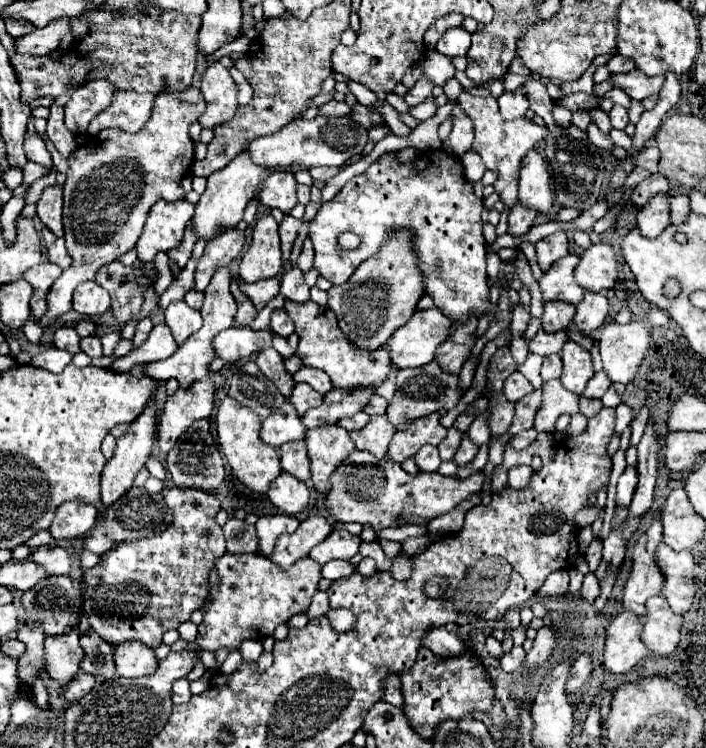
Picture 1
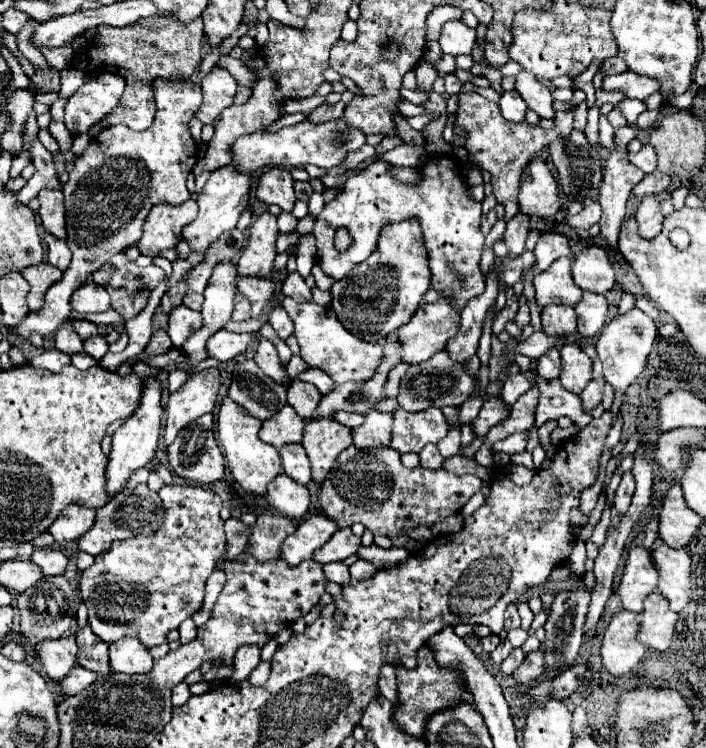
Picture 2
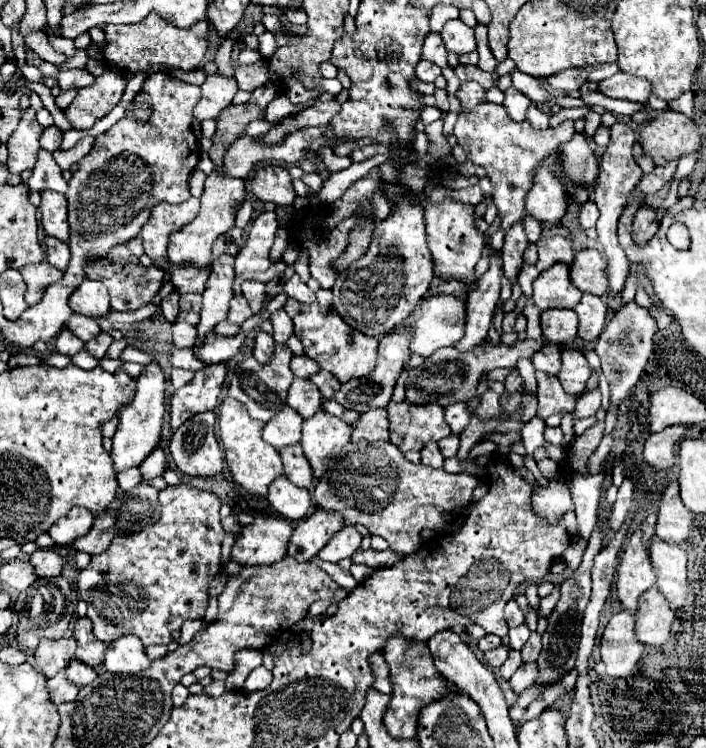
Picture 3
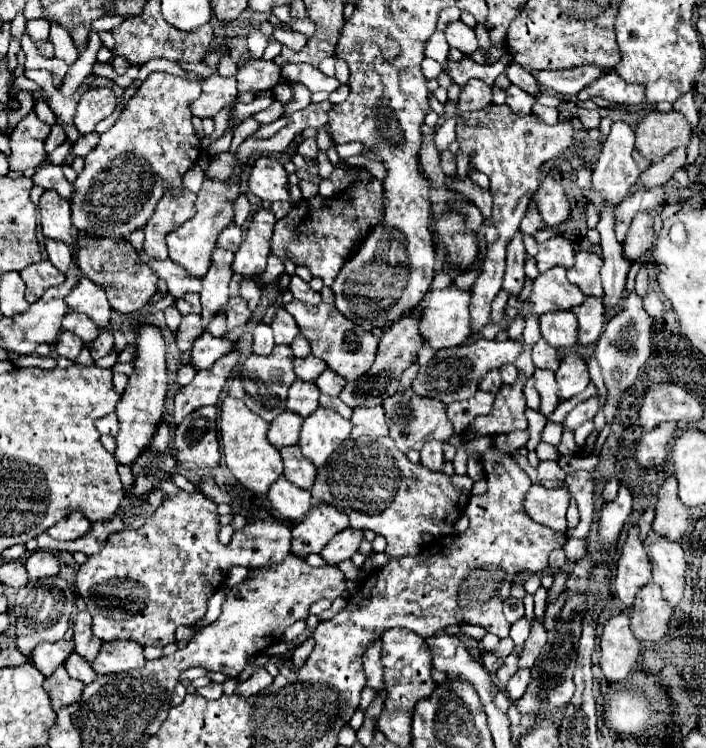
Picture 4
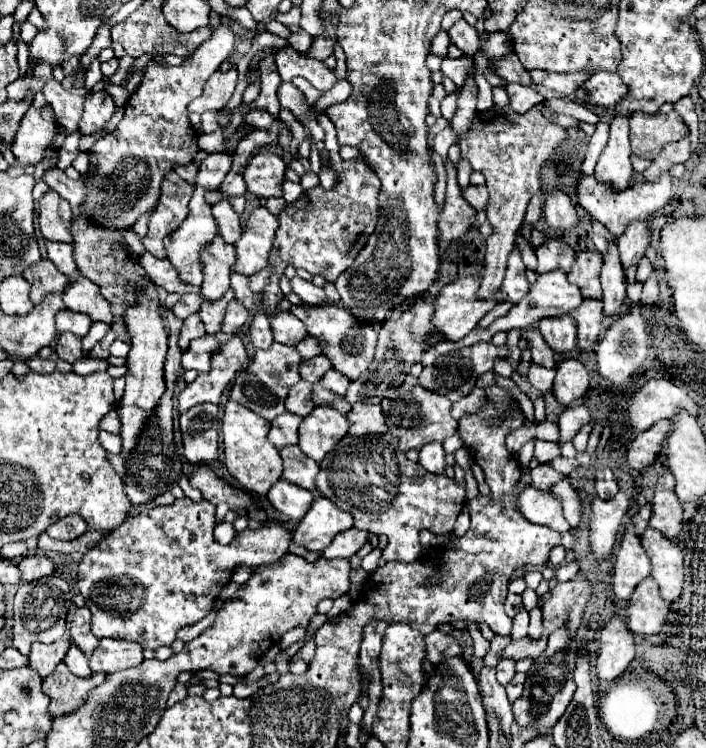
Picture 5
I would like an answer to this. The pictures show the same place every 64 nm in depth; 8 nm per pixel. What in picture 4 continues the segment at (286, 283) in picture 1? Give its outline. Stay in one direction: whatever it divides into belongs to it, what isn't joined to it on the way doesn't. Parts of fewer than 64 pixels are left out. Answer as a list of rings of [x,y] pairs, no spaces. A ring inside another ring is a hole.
[[[292,276],[290,284],[288,284],[288,290],[292,292],[292,296],[294,296],[296,300],[302,300],[302,302],[306,302],[306,304],[318,304],[318,302],[322,302],[320,294],[314,292],[314,290],[310,288],[310,284],[306,284],[306,282],[304,282],[302,278],[298,278],[298,276]]]

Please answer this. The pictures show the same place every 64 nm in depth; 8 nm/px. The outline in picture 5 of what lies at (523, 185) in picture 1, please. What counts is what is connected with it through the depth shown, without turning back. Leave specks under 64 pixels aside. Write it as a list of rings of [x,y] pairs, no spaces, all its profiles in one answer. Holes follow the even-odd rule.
[[[550,190],[544,198],[542,210],[544,210],[546,224],[552,228],[568,230],[568,228],[574,228],[578,222],[576,206],[562,190]]]

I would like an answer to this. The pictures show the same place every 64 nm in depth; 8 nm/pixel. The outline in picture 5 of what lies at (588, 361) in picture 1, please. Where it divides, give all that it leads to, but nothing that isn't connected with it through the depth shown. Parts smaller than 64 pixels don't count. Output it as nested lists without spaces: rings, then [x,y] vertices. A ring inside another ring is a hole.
[[[566,358],[556,366],[556,378],[554,378],[554,396],[556,400],[566,406],[572,400],[580,398],[586,394],[588,390],[588,370],[584,368],[584,364],[576,358]]]

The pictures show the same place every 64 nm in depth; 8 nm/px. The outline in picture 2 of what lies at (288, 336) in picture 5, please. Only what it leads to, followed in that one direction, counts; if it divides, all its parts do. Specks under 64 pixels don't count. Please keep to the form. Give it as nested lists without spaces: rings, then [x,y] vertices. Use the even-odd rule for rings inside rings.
[[[276,308],[276,310],[270,314],[270,324],[272,324],[272,328],[278,332],[278,336],[280,336],[282,340],[286,340],[286,338],[294,332],[294,324],[292,324],[292,320],[290,320],[290,316],[286,314],[284,308]]]

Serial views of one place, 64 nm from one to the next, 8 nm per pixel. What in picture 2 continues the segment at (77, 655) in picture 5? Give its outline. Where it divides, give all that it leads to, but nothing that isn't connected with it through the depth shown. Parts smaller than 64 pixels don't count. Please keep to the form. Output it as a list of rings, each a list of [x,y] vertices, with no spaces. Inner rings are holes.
[[[76,666],[68,678],[64,678],[60,684],[62,684],[62,690],[66,696],[74,696],[78,692],[82,692],[86,686],[90,686],[92,682],[96,680],[96,674],[90,672],[90,670],[82,670],[82,666]]]

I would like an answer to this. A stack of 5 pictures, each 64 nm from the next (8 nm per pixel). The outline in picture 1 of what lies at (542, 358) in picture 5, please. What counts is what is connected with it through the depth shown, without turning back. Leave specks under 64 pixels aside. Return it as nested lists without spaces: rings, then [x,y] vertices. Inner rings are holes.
[[[550,354],[544,358],[542,364],[542,380],[552,380],[552,378],[560,378],[562,374],[562,360],[558,354]]]

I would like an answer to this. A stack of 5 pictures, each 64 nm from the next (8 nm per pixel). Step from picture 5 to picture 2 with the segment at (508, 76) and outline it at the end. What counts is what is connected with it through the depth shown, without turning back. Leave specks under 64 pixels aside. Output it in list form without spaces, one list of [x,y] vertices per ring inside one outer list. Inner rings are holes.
[[[520,72],[516,76],[516,90],[520,92],[520,96],[528,104],[528,108],[534,110],[540,118],[552,118],[554,116],[554,108],[552,108],[554,100],[552,100],[548,86],[538,82],[532,74]]]

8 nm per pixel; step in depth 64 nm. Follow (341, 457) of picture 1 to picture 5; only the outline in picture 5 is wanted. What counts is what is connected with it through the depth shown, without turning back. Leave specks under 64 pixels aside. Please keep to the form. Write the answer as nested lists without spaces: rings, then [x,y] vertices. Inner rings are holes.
[[[316,406],[300,426],[298,446],[306,456],[320,462],[348,434],[350,422],[330,406]]]

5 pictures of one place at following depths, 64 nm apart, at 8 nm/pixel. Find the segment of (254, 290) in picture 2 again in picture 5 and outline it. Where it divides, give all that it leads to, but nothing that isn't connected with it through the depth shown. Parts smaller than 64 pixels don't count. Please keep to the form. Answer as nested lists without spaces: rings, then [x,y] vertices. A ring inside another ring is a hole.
[[[232,274],[232,290],[236,294],[236,300],[242,302],[248,310],[252,310],[254,302],[256,302],[256,296],[254,292],[250,290],[250,284],[248,284],[248,278],[242,276],[242,274]]]

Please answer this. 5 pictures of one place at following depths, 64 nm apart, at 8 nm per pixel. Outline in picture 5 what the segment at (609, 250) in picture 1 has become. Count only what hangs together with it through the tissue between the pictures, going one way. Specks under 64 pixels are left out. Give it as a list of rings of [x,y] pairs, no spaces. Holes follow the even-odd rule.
[[[578,252],[568,280],[582,290],[584,298],[602,298],[600,288],[600,268],[602,256],[598,252]]]

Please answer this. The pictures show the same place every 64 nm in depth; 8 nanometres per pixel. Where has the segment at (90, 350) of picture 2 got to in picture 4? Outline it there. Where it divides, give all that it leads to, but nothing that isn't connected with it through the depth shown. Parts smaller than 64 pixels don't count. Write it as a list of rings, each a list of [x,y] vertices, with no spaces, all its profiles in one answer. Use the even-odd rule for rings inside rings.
[[[104,330],[92,344],[90,344],[90,354],[94,360],[106,356],[110,352],[110,348],[114,346],[114,336],[110,330]]]

